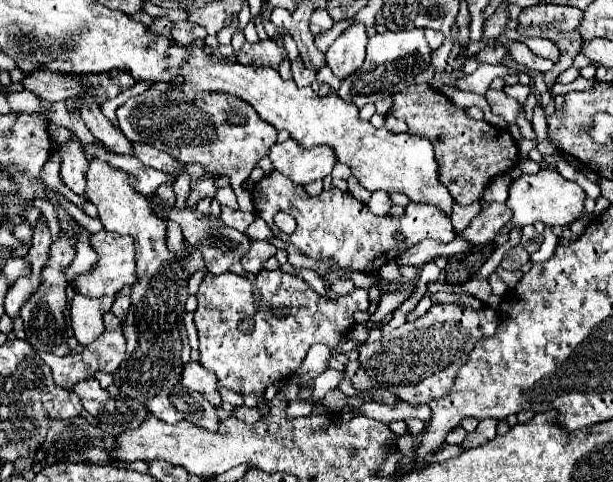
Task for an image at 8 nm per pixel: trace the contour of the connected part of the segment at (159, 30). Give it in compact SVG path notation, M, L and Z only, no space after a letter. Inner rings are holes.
M157 17L153 24L149 26L149 30L151 30L153 34L162 34L172 41L173 38L171 36L171 24L172 23L165 17Z

